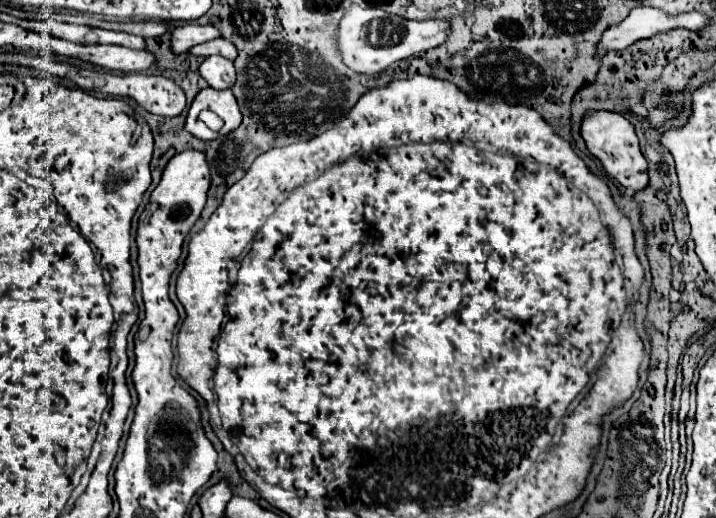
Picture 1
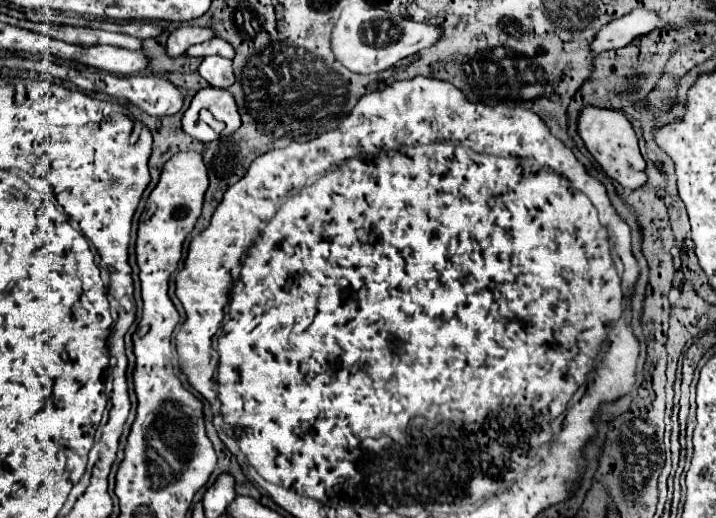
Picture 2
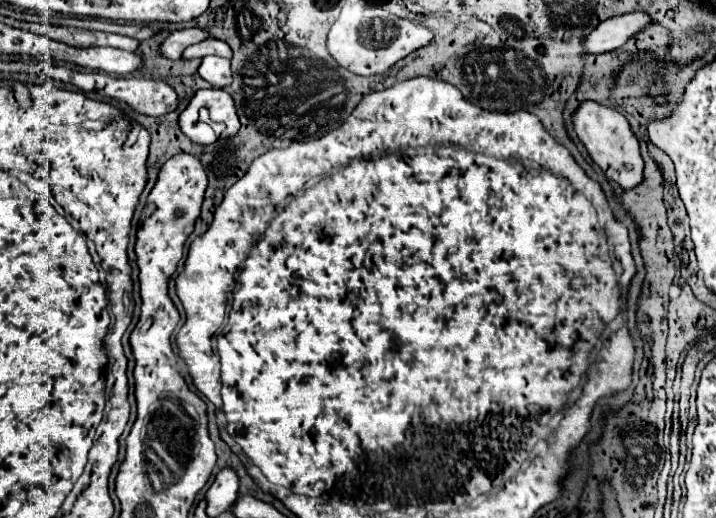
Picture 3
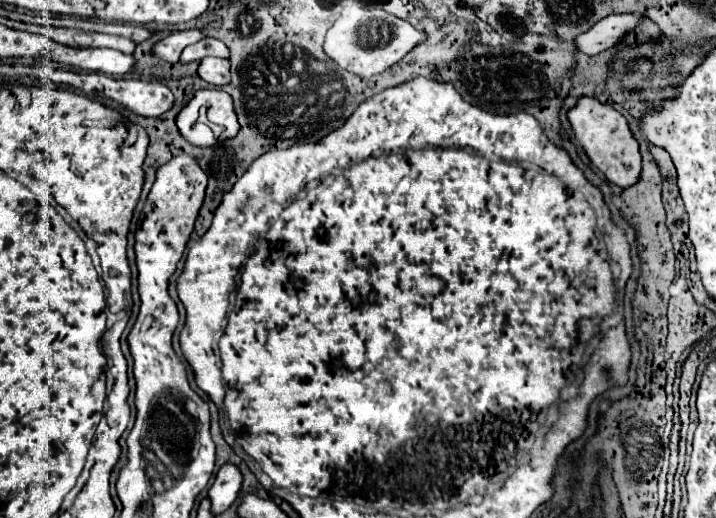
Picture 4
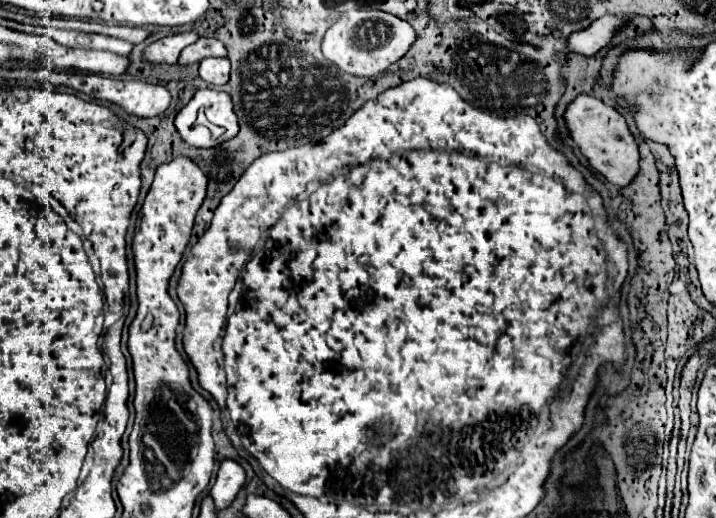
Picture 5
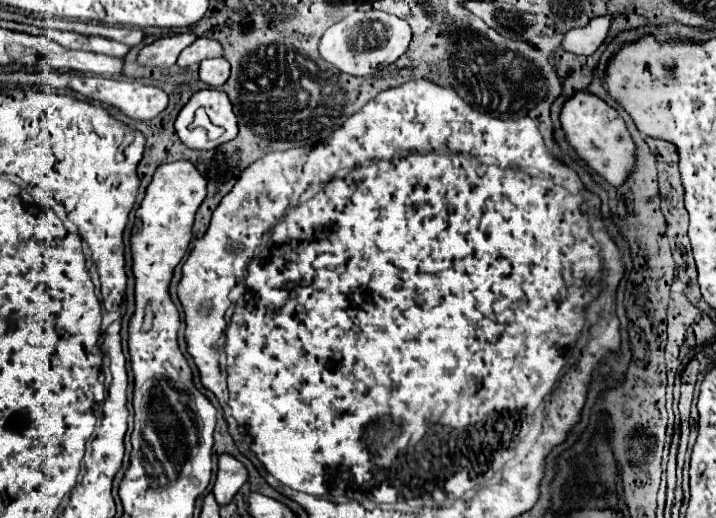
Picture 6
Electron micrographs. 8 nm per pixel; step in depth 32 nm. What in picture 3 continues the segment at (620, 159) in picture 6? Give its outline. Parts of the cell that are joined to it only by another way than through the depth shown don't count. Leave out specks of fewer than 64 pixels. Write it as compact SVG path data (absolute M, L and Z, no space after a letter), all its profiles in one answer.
M582 102L578 112L574 114L574 130L578 138L586 146L590 158L604 170L604 174L618 182L624 190L636 188L644 180L644 160L640 156L638 140L628 124L628 120L614 108L600 106L596 102Z

